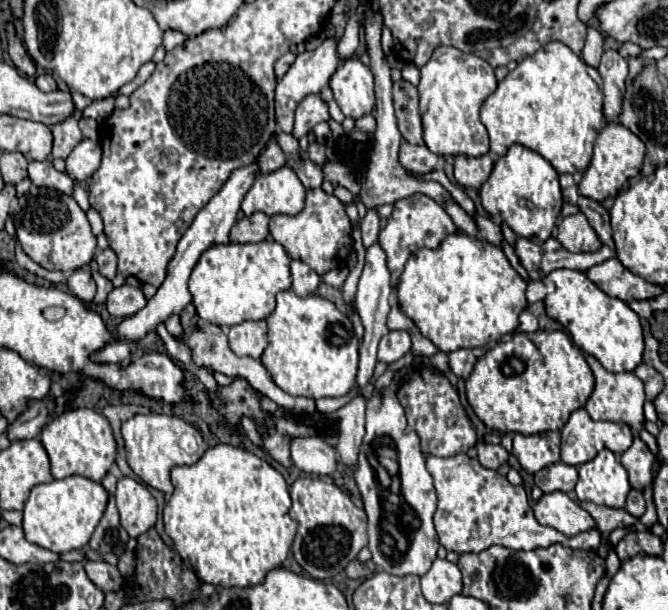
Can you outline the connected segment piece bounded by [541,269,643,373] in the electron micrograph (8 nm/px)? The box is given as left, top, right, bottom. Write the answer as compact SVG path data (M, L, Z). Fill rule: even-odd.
M555 269L541 279L549 289L545 297L547 315L559 321L571 335L573 343L613 373L633 371L643 355L643 333L637 313L621 299L603 293L585 273L571 269Z

